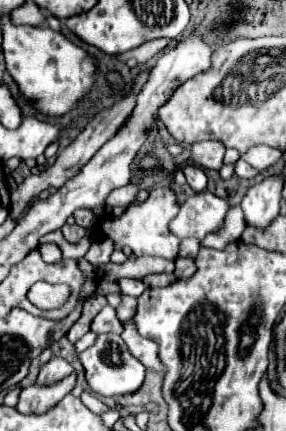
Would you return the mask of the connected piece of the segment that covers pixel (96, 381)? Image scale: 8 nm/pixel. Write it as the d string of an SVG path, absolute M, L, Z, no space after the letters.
M114 333L98 335L96 343L92 347L78 353L78 359L86 371L86 381L96 395L118 397L118 395L136 391L144 381L144 365L136 357L130 355L130 351L126 349L126 343L122 341L120 335L114 335Z

